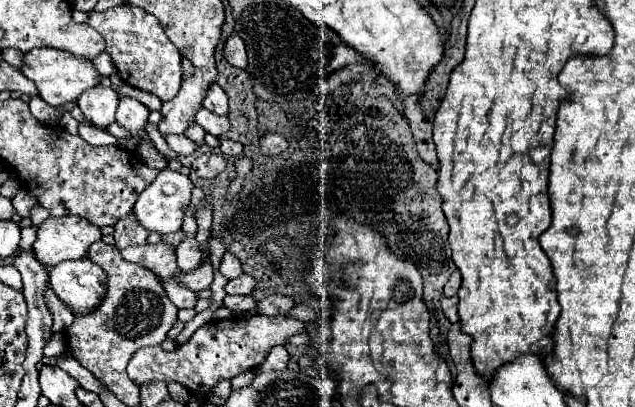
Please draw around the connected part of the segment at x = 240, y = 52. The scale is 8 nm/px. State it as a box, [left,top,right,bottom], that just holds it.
[223,33,247,69]

